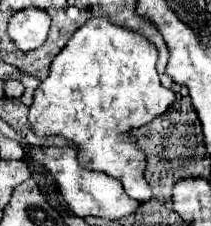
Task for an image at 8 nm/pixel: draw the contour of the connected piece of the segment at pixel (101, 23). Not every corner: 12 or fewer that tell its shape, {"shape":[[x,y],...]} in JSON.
{"shape":[[98,17],[34,91],[36,135],[144,203],[132,129],[174,91],[142,35]]}

